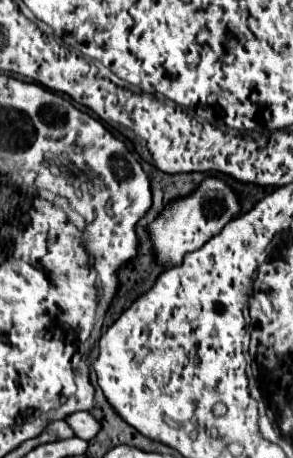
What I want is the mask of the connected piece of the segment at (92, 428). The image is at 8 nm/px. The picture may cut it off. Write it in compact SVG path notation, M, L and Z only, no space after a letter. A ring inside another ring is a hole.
M78 411L78 413L68 415L66 423L72 427L74 435L82 437L84 441L90 441L98 433L98 429L100 429L98 421L94 421L94 417L88 411Z

